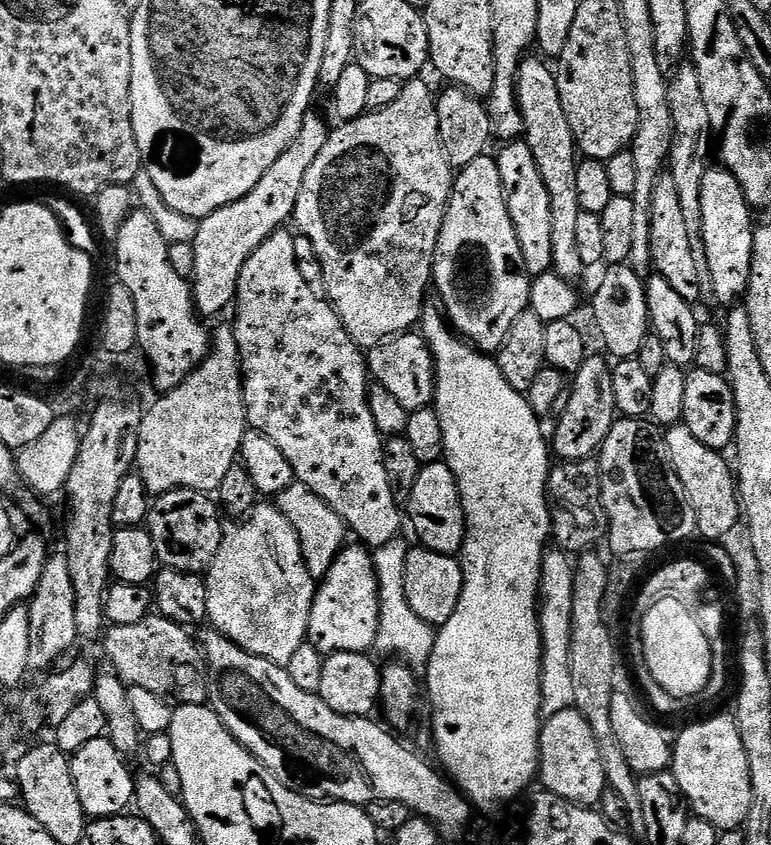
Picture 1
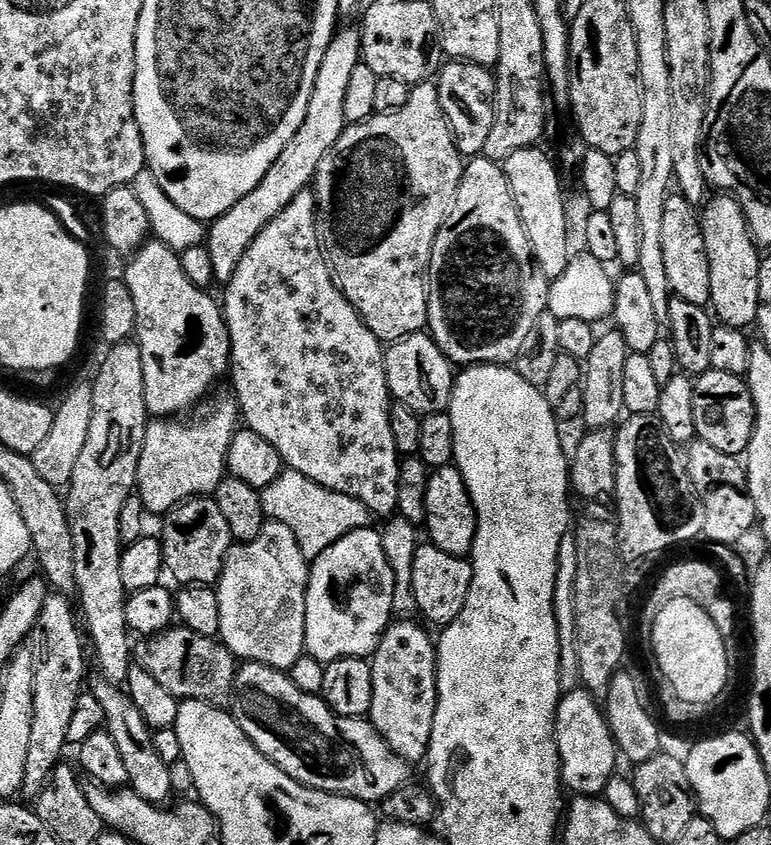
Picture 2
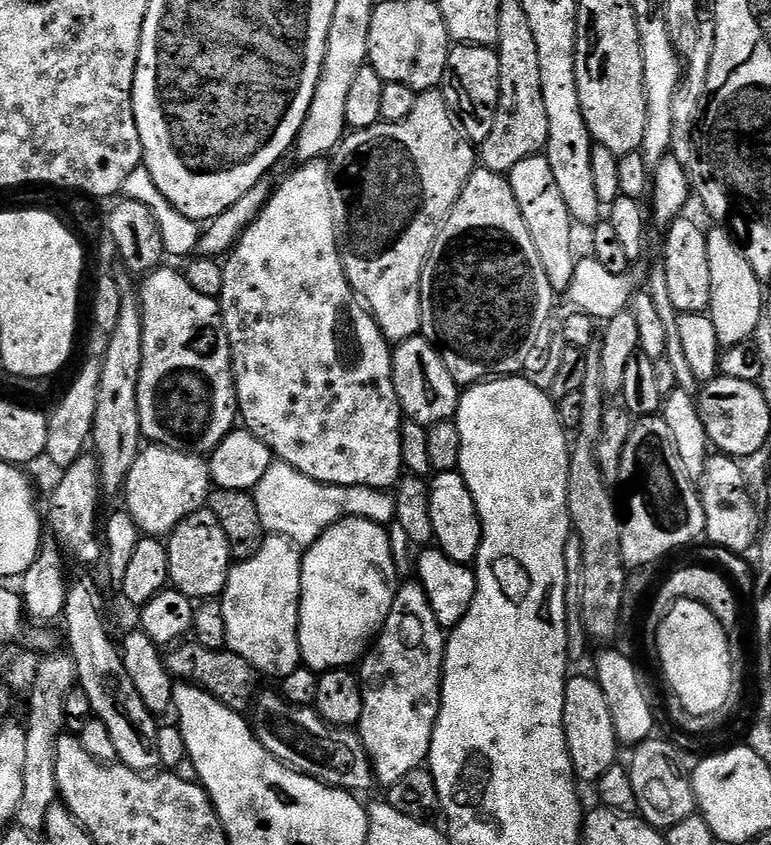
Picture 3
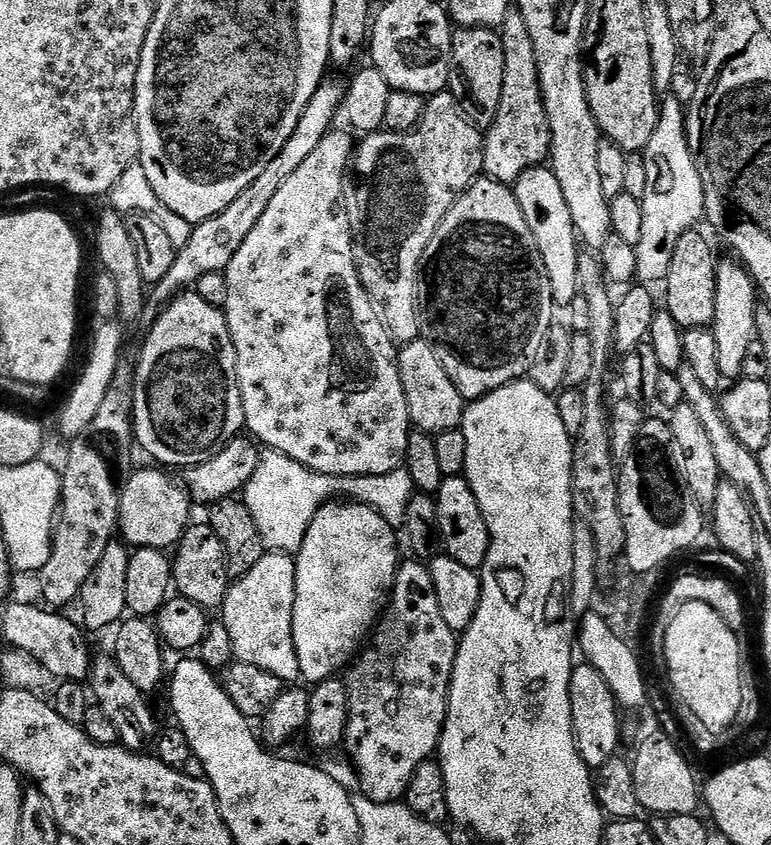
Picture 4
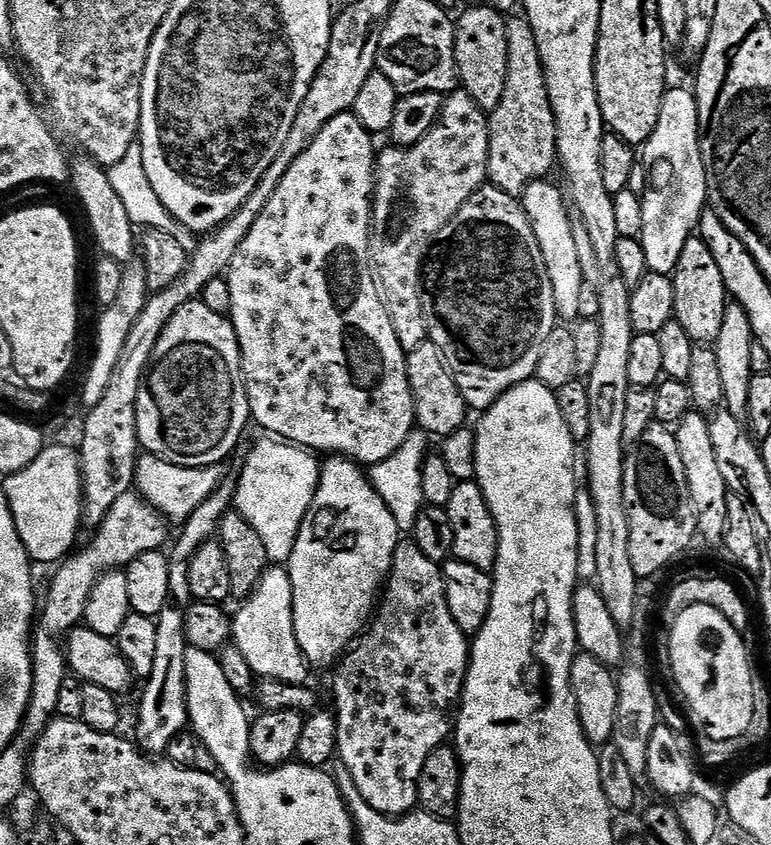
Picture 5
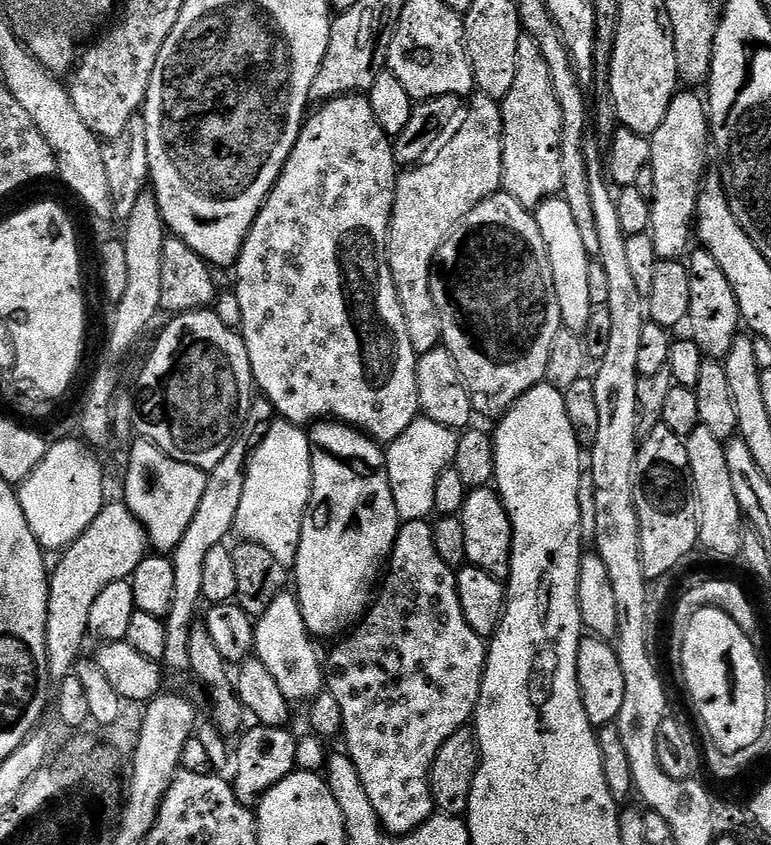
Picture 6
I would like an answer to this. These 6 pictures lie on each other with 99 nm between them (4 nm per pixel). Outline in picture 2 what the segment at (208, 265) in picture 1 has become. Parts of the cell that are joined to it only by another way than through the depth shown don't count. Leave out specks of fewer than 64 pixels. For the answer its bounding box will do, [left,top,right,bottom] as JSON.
[206,26,362,282]

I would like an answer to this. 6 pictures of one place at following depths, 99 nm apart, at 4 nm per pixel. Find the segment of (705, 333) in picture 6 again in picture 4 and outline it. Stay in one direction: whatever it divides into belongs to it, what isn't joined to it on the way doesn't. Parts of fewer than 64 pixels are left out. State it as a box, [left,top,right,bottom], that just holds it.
[663,230,718,329]

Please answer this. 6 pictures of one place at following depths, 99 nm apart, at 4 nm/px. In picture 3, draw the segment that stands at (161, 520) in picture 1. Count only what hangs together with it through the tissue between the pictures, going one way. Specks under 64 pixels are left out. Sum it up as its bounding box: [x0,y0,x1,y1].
[166,507,234,602]

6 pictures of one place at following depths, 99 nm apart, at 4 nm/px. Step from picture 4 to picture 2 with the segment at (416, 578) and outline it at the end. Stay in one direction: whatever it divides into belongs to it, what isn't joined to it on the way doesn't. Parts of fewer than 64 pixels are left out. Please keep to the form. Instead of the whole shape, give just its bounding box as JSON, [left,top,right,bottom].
[368,618,440,762]

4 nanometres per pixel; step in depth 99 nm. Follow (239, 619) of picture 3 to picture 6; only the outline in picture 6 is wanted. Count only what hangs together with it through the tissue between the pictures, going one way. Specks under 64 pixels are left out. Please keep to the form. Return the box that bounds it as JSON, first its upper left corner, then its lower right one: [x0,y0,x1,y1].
[254,591,326,701]

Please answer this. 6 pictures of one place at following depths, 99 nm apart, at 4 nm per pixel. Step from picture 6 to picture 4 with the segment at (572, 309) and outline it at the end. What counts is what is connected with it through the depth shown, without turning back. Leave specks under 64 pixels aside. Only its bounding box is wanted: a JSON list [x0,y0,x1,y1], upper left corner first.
[514,166,582,305]

